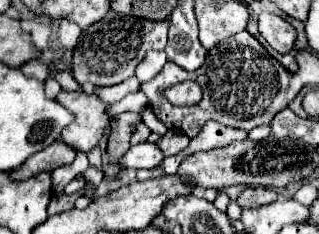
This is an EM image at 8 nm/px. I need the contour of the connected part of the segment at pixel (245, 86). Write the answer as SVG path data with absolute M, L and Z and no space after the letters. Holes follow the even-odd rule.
M247 31L235 33L227 41L221 41L219 45L215 45L207 53L205 63L197 71L185 71L179 65L175 65L173 61L167 61L155 79L141 83L141 91L145 91L145 95L149 97L149 105L155 113L155 117L159 121L163 121L169 129L177 129L177 131L185 133L187 137L195 137L201 131L203 123L207 123L207 121L219 121L223 125L245 129L245 131L251 131L259 125L267 125L279 111L283 111L287 107L287 103L299 93L301 87L303 87L301 73L291 75L289 71L285 71L267 53L267 49ZM187 79L195 79L197 83L201 83L201 87L205 91L203 101L199 101L193 107L171 105L161 95L161 91L165 87L177 85Z

